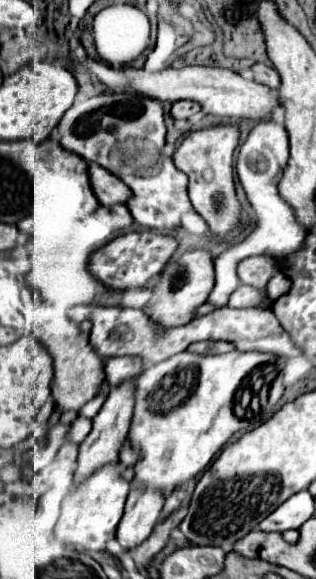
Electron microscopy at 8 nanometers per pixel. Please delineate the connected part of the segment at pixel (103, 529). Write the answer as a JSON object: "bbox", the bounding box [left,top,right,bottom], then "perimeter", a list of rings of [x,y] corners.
{"bbox":[54,464,130,552],"perimeter":[[[118,464],[102,466],[100,470],[96,470],[96,474],[92,474],[86,482],[82,482],[72,494],[64,498],[62,514],[54,528],[56,538],[72,546],[82,546],[90,552],[104,552],[106,542],[112,540],[116,534],[116,526],[122,518],[128,492],[130,484],[124,478],[120,478]]]}

